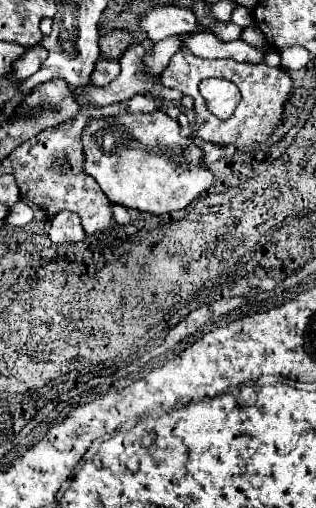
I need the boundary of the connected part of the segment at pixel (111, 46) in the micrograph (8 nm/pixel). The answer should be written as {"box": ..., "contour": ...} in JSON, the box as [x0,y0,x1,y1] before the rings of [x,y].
{"box":[99,30,133,58],"contour":[[[111,30],[105,38],[99,40],[101,52],[109,58],[119,58],[121,52],[127,48],[127,44],[133,42],[133,34],[131,32],[123,32],[123,30]]]}

